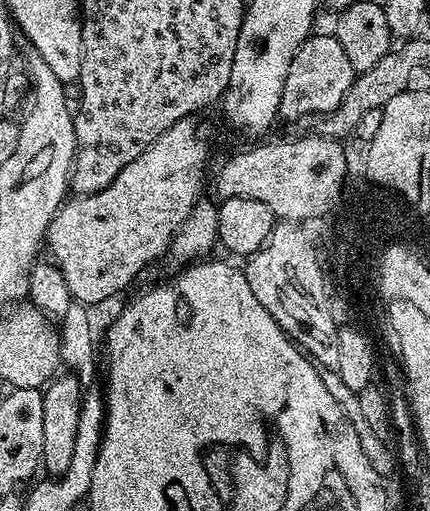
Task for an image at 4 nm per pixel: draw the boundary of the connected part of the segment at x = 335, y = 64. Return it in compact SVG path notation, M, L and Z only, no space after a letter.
M334 35L316 36L309 36L302 43L302 47L294 55L294 63L290 63L290 71L286 71L280 104L280 117L283 120L300 121L303 117L319 118L333 113L352 86L354 74L350 59L346 59L346 51L342 51L342 43L338 43Z

